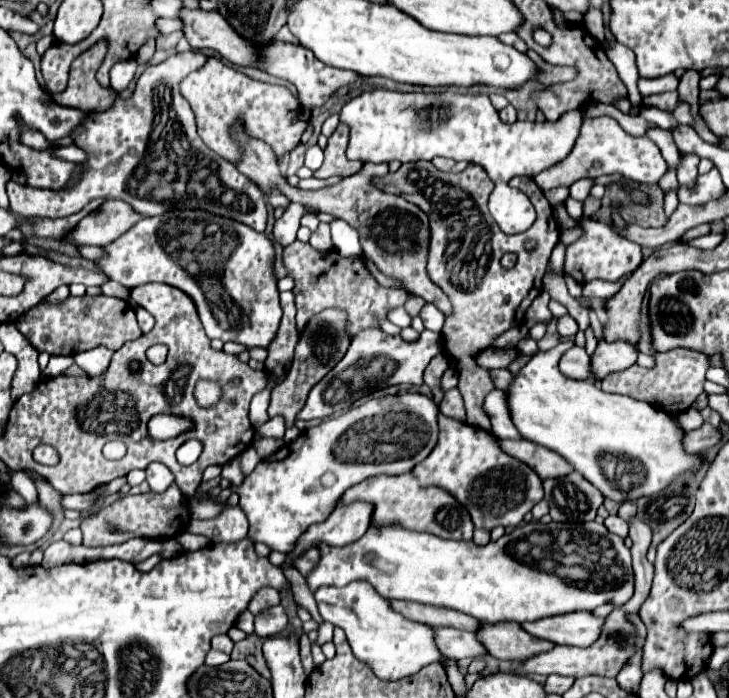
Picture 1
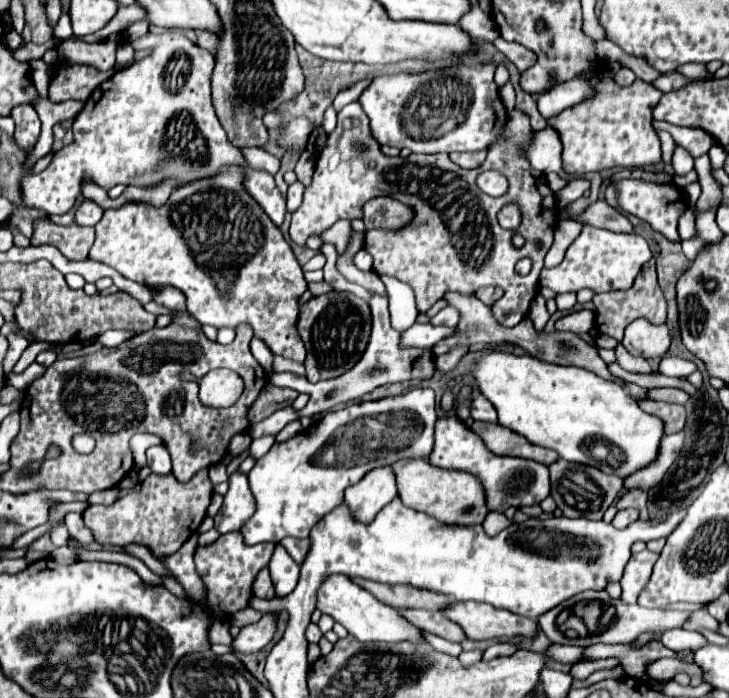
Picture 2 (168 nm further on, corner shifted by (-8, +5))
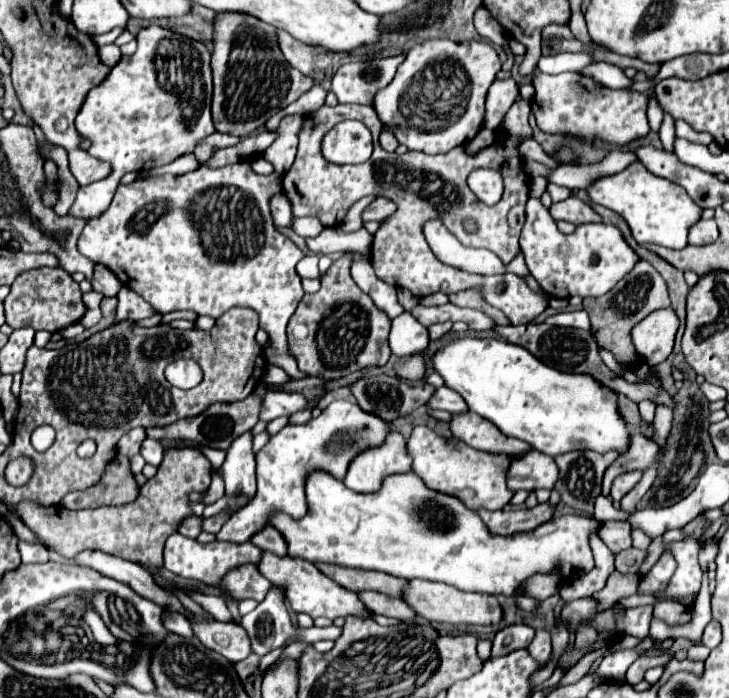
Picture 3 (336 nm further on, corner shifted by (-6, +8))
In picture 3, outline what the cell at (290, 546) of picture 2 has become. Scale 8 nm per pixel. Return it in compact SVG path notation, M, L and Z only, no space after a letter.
M268 525L264 527L260 533L254 535L252 539L260 549L264 551L270 551L274 555L280 555L280 557L286 557L288 555L288 543L284 539L284 535L280 531L276 531L276 527Z

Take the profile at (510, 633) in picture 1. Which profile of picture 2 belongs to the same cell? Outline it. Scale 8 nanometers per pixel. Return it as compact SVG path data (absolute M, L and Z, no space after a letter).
M452 602L446 612L448 620L462 626L464 634L470 640L488 640L488 638L512 638L512 636L534 636L536 622L522 618L508 610L494 608L482 602Z

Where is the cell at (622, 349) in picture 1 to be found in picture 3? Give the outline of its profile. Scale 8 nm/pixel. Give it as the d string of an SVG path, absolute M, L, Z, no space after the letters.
M672 309L652 311L632 329L632 343L638 357L642 357L648 365L662 363L672 353L676 329L678 317Z

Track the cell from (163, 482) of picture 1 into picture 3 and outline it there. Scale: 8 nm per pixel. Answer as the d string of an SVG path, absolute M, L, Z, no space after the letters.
M146 439L144 443L142 443L142 457L146 459L146 463L150 463L150 465L154 465L154 467L158 467L160 463L162 463L162 457L164 457L164 447L160 445L160 441L156 441L156 439Z

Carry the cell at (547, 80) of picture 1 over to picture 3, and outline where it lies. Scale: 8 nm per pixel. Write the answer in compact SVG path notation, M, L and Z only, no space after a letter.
M478 7L476 15L474 15L474 25L476 25L476 31L490 43L494 43L498 47L504 47L508 43L508 37L502 33L500 23L496 23L496 19L492 19L492 15L488 13L486 7Z

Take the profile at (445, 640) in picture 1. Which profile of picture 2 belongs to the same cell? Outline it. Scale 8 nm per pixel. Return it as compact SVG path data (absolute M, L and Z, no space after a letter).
M398 610L402 614L402 618L406 618L410 624L428 630L432 634L438 634L450 642L462 642L466 638L466 634L462 632L462 628L454 622L450 622L446 616L442 616L442 612L430 612L430 610Z

